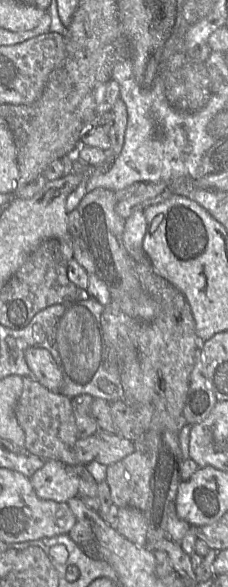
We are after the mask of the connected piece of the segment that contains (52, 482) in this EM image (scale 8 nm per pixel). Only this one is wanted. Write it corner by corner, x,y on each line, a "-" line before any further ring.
44,460
42,468
38,469
32,477
31,484
36,495
43,500
53,500
59,503
66,502
79,495
79,481
71,469
59,460

